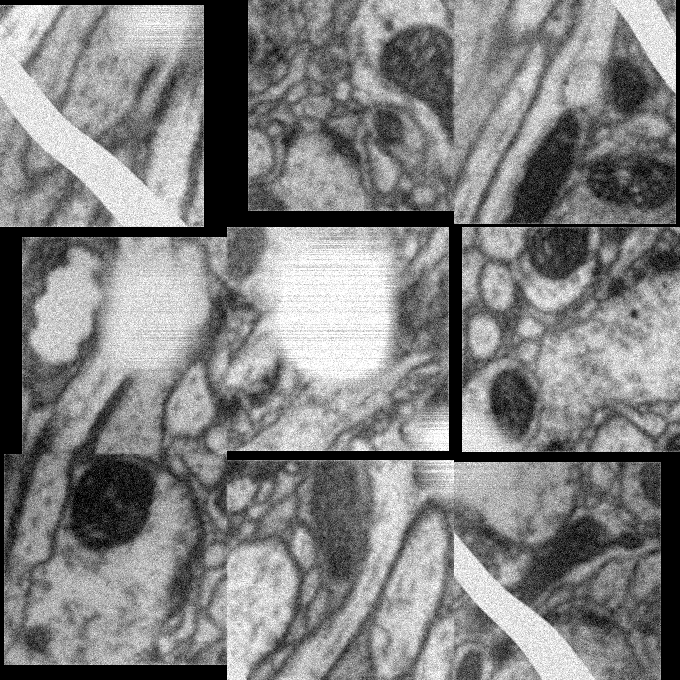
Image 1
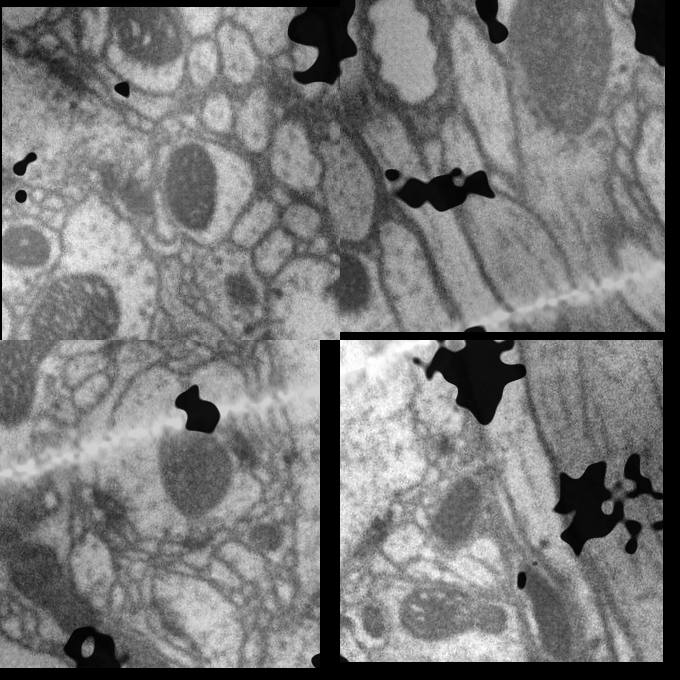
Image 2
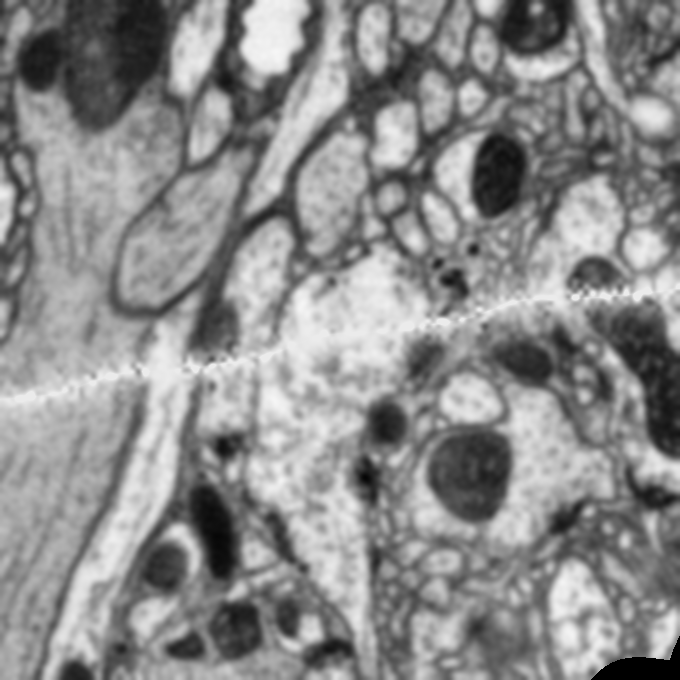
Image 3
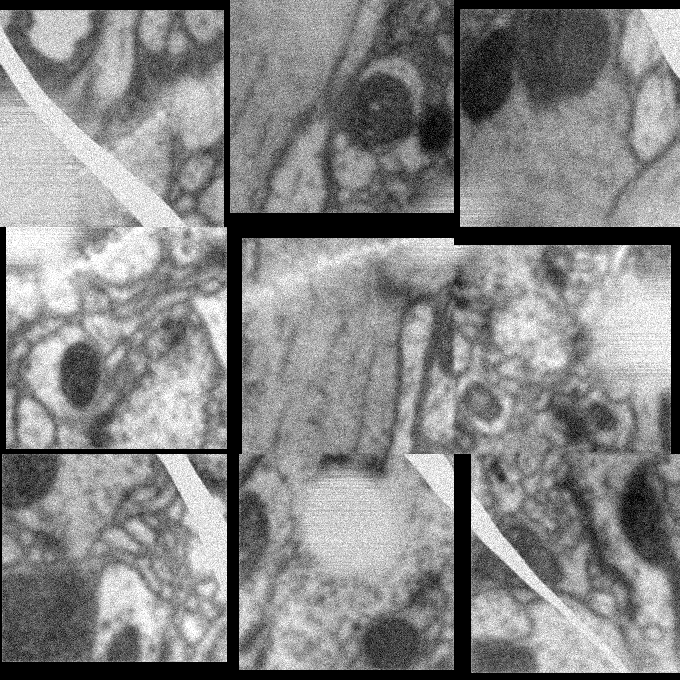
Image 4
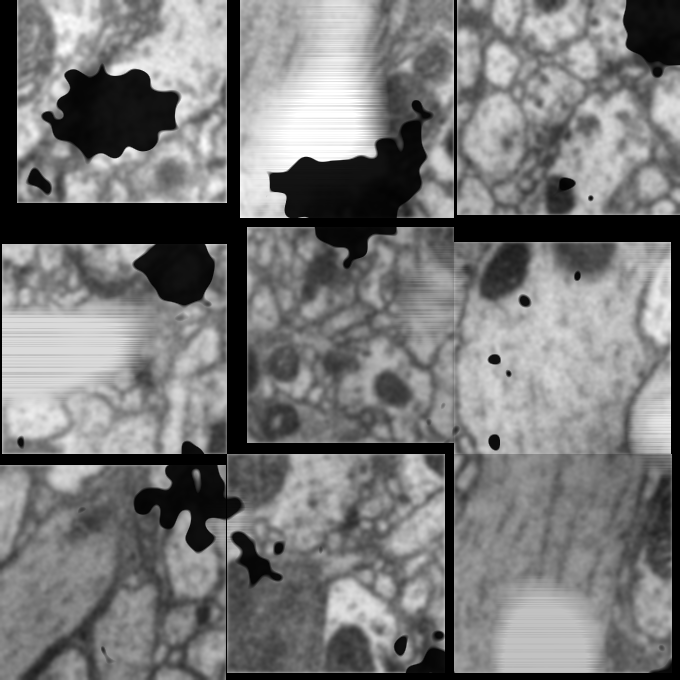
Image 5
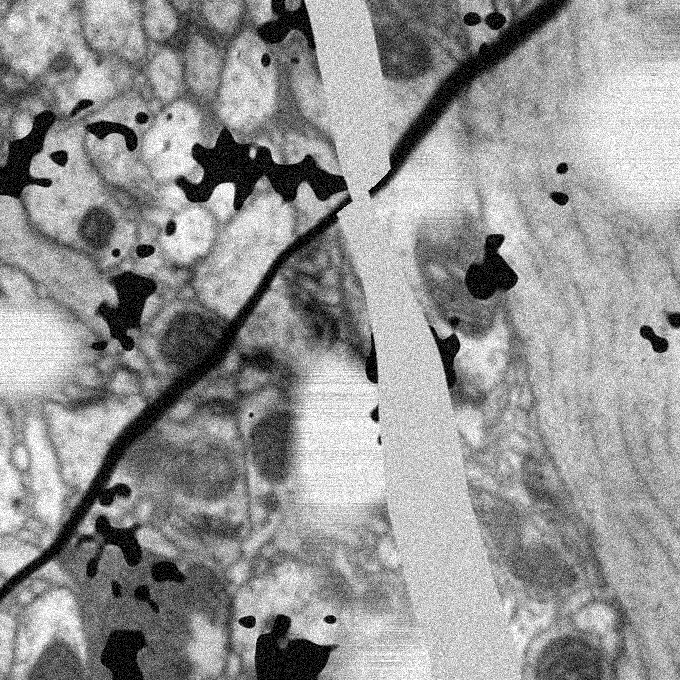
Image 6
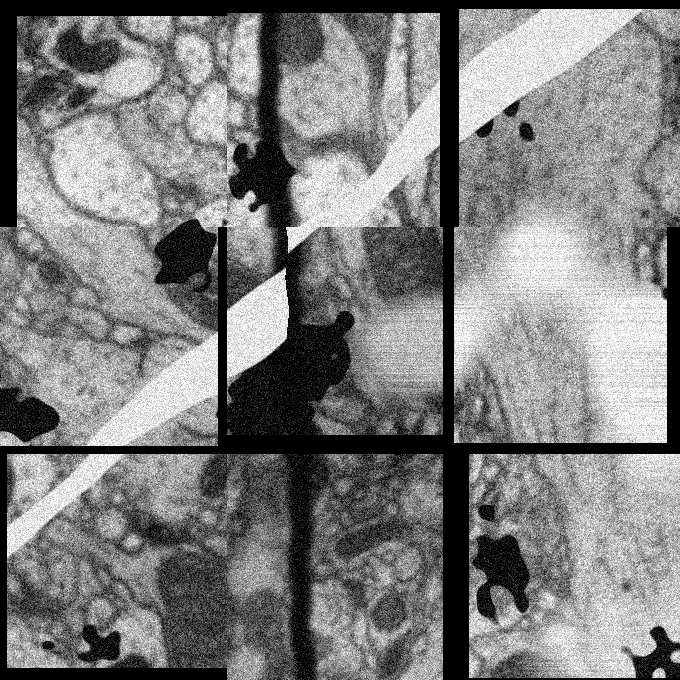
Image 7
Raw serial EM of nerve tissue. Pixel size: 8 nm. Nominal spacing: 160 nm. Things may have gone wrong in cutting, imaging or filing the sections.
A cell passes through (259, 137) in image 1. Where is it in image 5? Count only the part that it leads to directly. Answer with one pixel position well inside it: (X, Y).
(34, 413)

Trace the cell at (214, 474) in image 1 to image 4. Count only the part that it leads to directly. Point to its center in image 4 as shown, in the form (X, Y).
(217, 200)

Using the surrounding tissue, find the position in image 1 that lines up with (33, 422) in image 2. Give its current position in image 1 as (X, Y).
(444, 181)

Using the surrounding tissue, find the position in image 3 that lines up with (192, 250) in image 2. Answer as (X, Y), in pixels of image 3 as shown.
(488, 247)

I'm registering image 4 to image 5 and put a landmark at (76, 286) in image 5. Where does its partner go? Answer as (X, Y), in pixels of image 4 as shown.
(560, 479)

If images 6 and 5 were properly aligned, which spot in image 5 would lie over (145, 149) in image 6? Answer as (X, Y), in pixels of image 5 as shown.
(522, 124)

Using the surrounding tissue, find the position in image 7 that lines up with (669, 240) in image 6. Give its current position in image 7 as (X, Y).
(617, 262)

